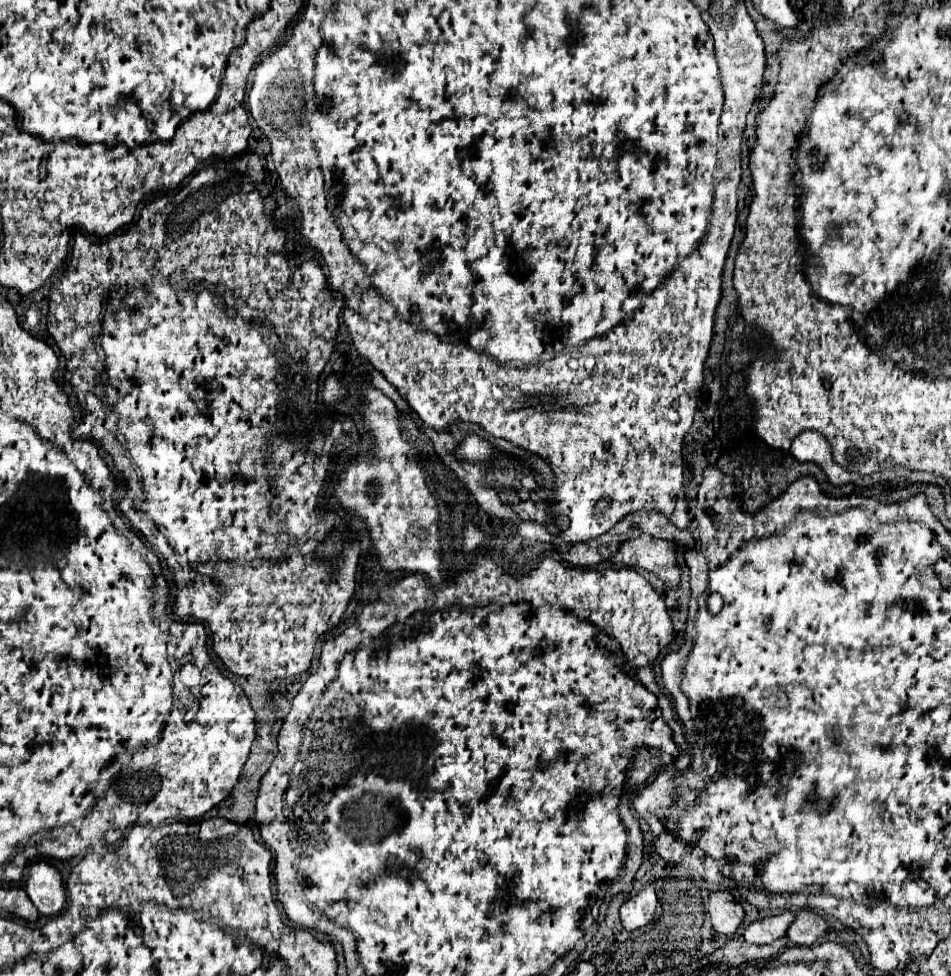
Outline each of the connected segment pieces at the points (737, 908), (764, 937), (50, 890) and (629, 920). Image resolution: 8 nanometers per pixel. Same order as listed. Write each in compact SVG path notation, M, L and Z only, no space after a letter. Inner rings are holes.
M717 891L709 895L709 915L711 915L713 929L717 933L733 935L739 929L739 925L743 923L745 911L731 893Z
M783 911L781 915L773 915L773 917L765 917L761 921L755 921L749 927L745 927L743 939L753 945L773 943L773 941L787 935L787 929L793 923L793 917L795 915L791 911Z
M35 861L29 869L25 891L37 911L45 917L57 915L65 907L65 887L59 871L47 861Z
M647 885L633 899L623 903L621 923L627 931L637 931L653 921L655 909L657 909L657 895L653 891L653 885Z

